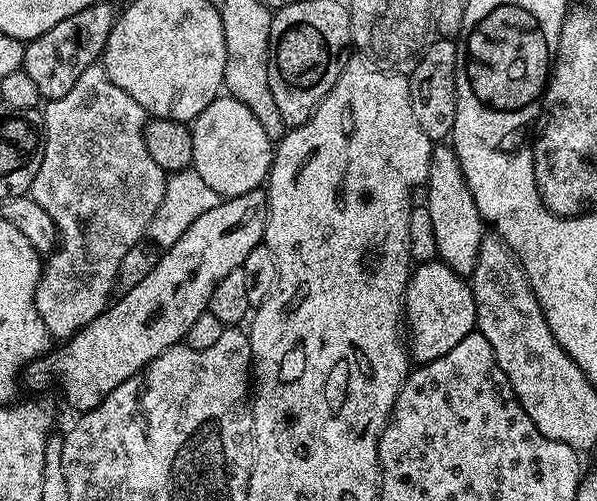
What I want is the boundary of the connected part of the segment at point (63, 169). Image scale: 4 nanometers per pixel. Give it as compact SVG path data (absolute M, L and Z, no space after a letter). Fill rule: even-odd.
M98 63L87 67L87 71L83 71L83 75L79 75L79 79L75 79L75 87L71 87L71 91L67 91L67 95L48 102L44 109L45 150L43 151L43 163L39 163L39 175L35 175L28 196L33 197L35 203L39 203L39 207L43 207L43 211L47 211L47 215L51 215L57 228L59 244L52 253L48 254L47 260L44 262L41 278L35 291L35 307L43 319L43 323L49 328L50 338L68 339L78 329L91 323L91 319L95 319L102 311L109 308L117 287L119 263L123 263L123 255L127 255L127 251L131 251L131 247L142 244L143 238L148 234L151 219L155 215L155 211L159 211L159 203L163 203L167 174L159 167L159 163L155 163L155 159L151 159L151 154L147 151L147 143L145 142L147 114L145 109L139 107L139 103L135 103L135 99L131 99L131 95L127 95L127 91L123 91L123 87L115 87L115 83L111 83L104 64Z

